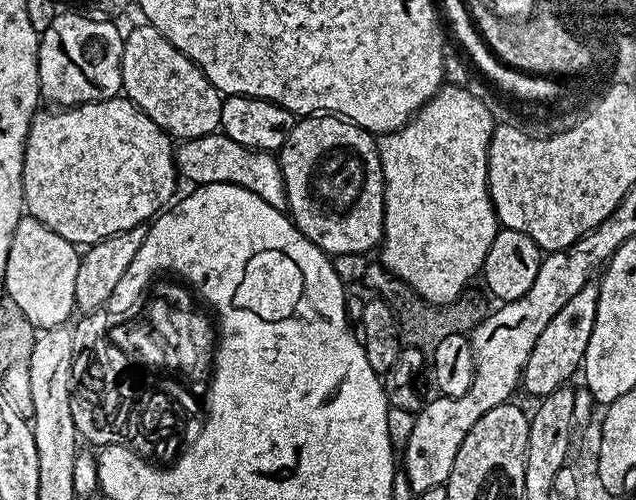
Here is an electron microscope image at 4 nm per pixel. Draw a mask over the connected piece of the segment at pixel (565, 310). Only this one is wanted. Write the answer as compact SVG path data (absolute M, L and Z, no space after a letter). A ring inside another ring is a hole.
M587 284L559 308L555 320L543 328L539 340L535 340L535 348L531 348L531 356L527 356L525 371L521 374L521 386L526 395L546 398L555 388L566 385L573 373L582 369L587 340L591 340L591 328L595 328L595 314L599 312L600 289L596 285Z

